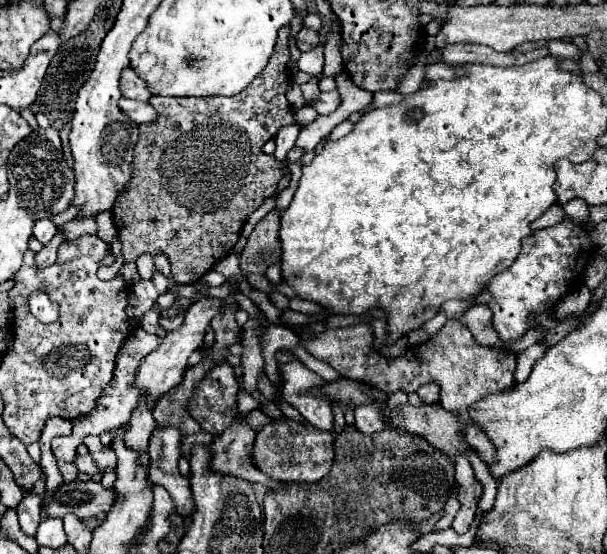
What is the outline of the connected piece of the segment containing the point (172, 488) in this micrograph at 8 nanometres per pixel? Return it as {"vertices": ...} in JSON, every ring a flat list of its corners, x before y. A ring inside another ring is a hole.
{"vertices":[[175,426,155,430,149,442,149,482,153,486,163,486,177,508,177,514,189,518,193,514,193,496,189,490,189,478,181,476,177,462,181,458,181,432]]}

